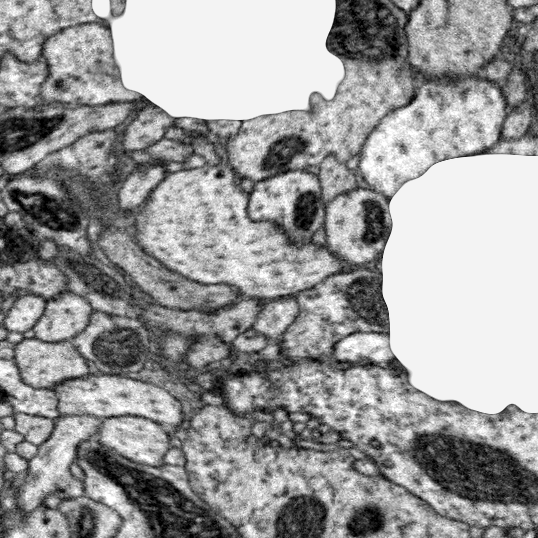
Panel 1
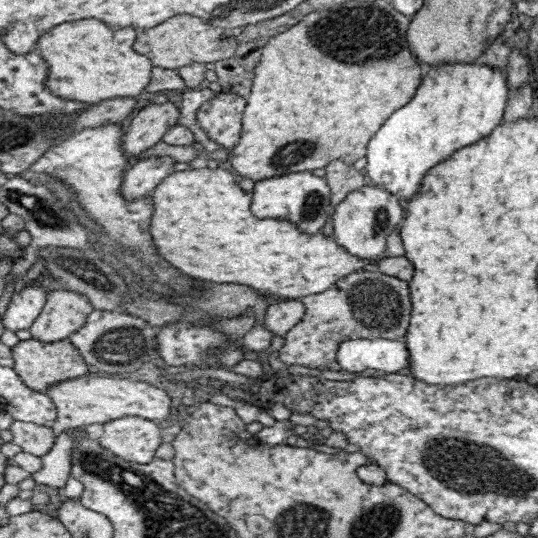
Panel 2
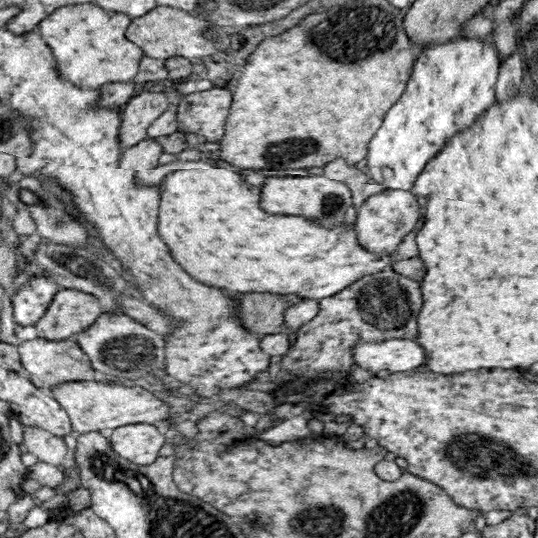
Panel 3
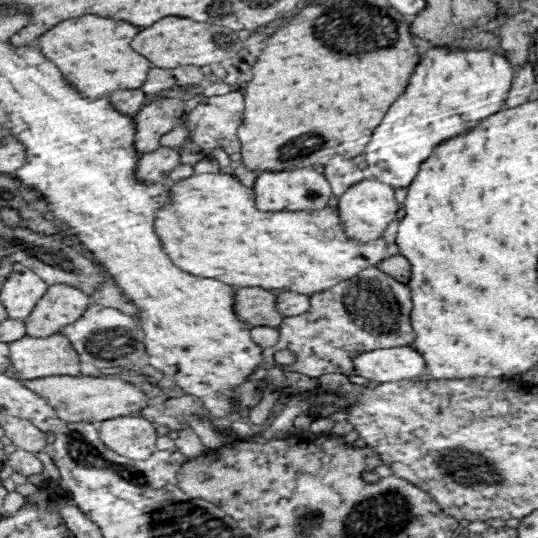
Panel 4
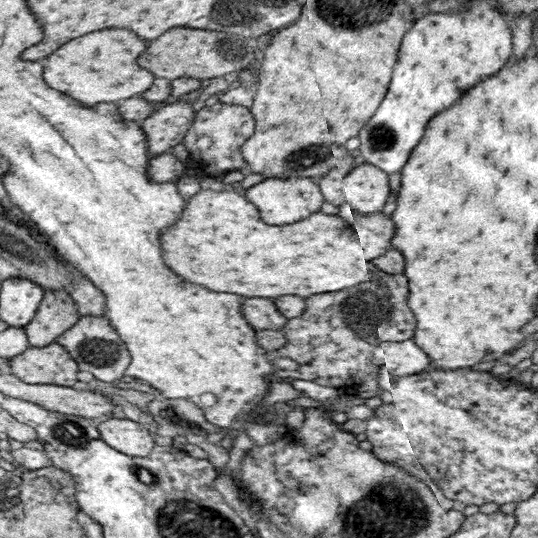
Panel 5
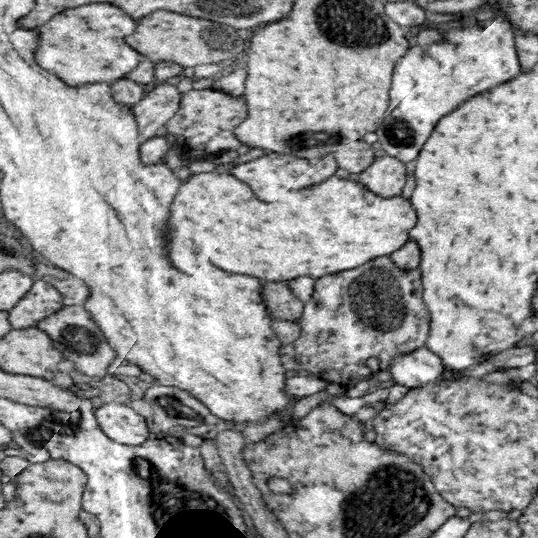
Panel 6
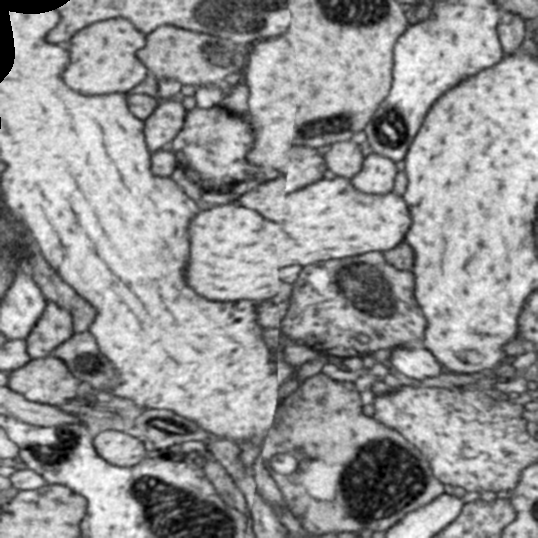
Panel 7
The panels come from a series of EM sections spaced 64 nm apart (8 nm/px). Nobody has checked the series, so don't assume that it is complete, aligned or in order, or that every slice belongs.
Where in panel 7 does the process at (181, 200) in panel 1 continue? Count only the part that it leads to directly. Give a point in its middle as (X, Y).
(236, 257)

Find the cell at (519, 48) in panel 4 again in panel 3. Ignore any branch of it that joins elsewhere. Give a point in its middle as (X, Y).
(505, 40)

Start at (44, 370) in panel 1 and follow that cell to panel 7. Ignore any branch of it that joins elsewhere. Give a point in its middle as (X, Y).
(45, 381)

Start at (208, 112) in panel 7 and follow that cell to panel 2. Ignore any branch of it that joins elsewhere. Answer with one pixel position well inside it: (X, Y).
(222, 118)

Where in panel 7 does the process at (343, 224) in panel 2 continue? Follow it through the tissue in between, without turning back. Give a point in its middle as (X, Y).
(377, 177)

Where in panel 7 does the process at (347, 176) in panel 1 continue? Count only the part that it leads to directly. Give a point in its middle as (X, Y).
(346, 159)

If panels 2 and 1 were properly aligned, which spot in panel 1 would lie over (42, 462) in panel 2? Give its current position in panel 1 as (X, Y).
(40, 450)

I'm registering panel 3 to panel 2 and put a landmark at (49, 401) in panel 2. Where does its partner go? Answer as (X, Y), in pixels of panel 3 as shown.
(62, 407)

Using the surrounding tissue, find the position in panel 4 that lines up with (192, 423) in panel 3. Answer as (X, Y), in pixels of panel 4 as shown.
(187, 418)

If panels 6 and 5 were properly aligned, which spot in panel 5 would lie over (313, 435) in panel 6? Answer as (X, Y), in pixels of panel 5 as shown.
(311, 442)

